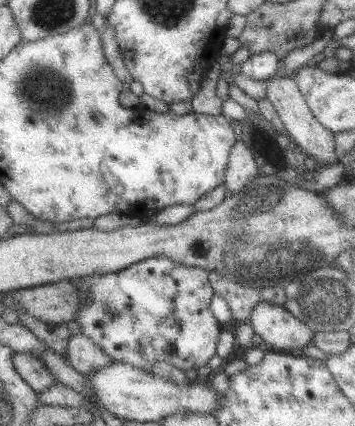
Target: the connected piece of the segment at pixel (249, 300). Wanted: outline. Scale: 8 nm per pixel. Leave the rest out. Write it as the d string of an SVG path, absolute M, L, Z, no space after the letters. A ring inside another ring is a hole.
M212 271L208 272L207 278L214 294L226 301L231 320L235 323L248 321L250 310L260 302L268 302L280 307L286 302L283 285L244 288Z

